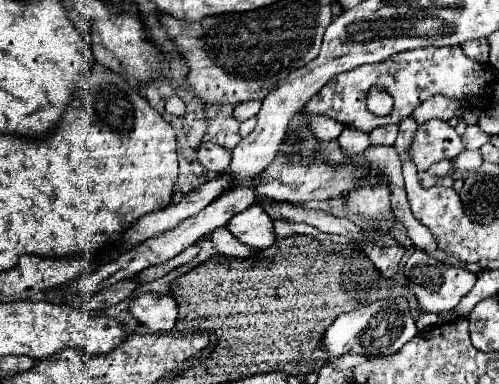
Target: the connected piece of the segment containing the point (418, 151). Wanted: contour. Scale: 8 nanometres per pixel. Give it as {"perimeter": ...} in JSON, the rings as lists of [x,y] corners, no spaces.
{"perimeter":[[[430,119],[418,125],[406,153],[418,171],[428,171],[434,163],[460,155],[462,149],[464,145],[448,121]]]}

